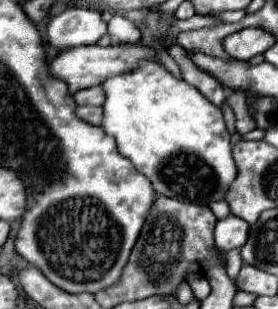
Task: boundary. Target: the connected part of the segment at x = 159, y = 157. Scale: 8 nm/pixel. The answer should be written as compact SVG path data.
M142 59L132 71L108 77L102 83L102 89L106 95L102 103L102 129L106 131L106 135L116 139L118 153L130 159L134 167L150 179L156 193L198 205L208 205L212 201L224 199L230 183L236 179L236 163L232 159L230 135L226 131L224 117L216 105L206 101L206 97L202 97L198 89L174 77L158 61L146 59Z

